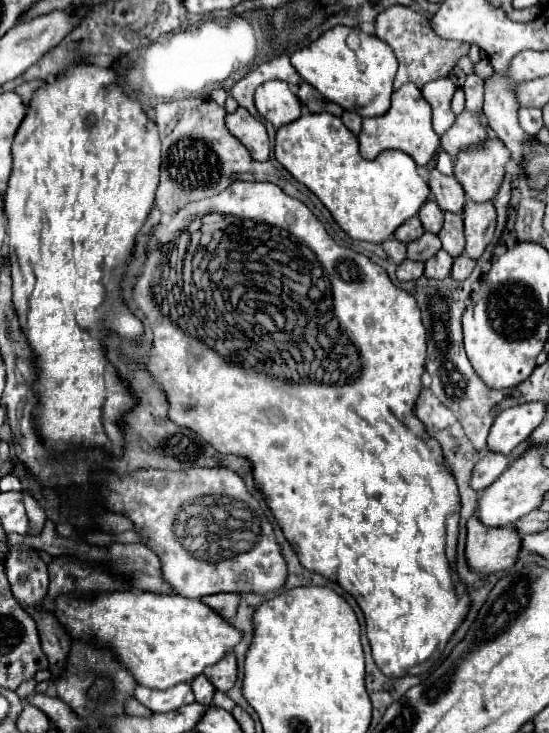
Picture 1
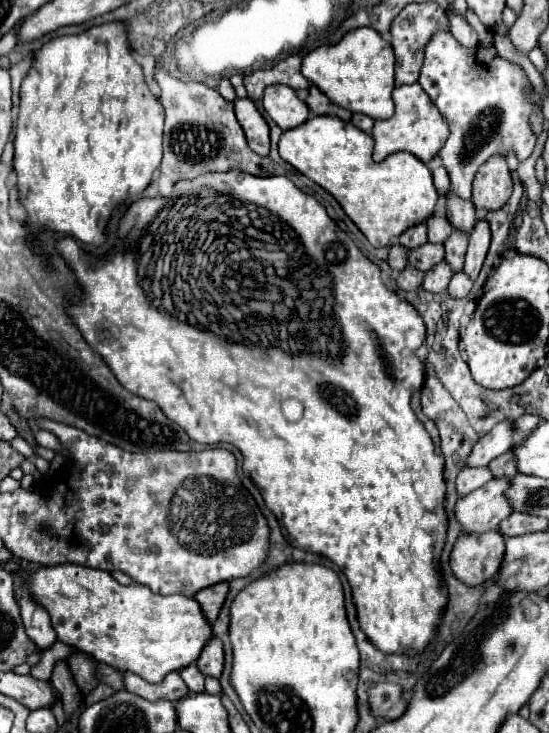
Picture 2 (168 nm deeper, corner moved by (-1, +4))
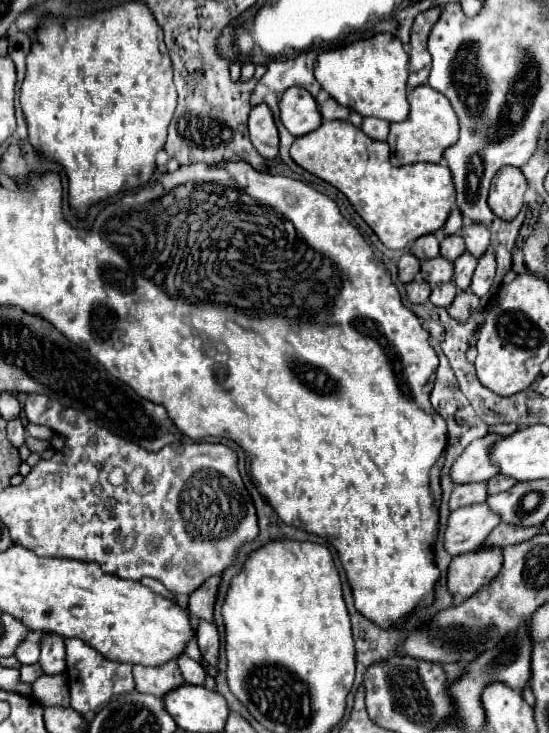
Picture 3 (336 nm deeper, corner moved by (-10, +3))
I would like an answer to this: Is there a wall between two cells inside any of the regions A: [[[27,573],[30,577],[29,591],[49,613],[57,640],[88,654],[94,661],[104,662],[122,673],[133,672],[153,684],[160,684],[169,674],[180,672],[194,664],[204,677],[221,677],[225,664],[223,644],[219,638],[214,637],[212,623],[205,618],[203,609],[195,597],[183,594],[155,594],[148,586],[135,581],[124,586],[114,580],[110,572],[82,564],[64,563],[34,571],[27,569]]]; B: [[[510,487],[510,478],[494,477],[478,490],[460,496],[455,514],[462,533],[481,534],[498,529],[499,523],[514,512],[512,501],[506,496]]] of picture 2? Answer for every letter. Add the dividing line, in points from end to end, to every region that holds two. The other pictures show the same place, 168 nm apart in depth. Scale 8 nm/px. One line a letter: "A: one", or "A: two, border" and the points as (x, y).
A: two, border (214, 637), (206, 644), (195, 663)
B: one

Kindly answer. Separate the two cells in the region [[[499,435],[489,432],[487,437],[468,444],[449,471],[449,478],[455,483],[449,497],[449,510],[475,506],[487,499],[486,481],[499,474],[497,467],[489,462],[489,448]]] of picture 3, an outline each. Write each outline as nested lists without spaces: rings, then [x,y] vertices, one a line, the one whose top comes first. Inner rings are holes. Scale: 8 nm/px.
[[[489,432],[487,437],[480,438],[468,444],[449,471],[449,478],[455,485],[486,482],[499,474],[497,467],[489,462],[489,448],[499,439],[499,435]]]
[[[485,482],[455,485],[449,497],[449,510],[459,510],[466,506],[475,506],[487,499],[487,486]]]

